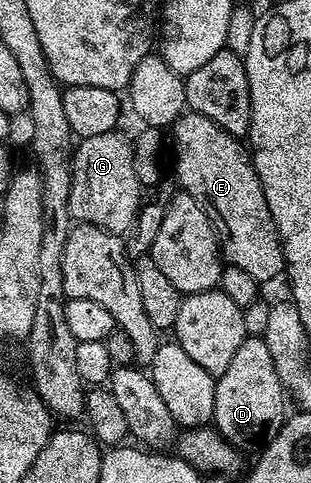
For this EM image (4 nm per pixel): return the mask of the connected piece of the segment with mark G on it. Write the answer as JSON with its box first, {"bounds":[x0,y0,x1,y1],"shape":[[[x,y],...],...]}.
{"bounds":[68,129,144,236],"shape":[[[121,129],[88,136],[73,147],[68,208],[75,223],[99,226],[119,236],[125,235],[144,197],[144,187],[136,176],[134,143]]]}

